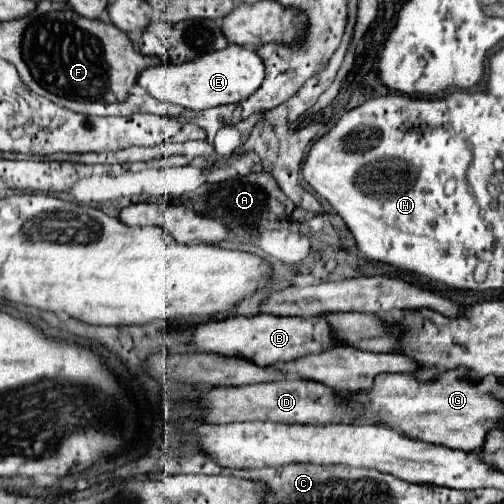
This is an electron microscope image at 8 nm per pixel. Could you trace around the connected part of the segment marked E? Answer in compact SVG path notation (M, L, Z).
M227 45L221 51L211 51L179 65L169 63L169 65L147 67L139 73L137 85L141 85L147 93L151 93L159 101L201 111L201 109L239 103L247 99L251 93L259 89L263 75L265 75L263 61L253 49L247 49L241 45Z

